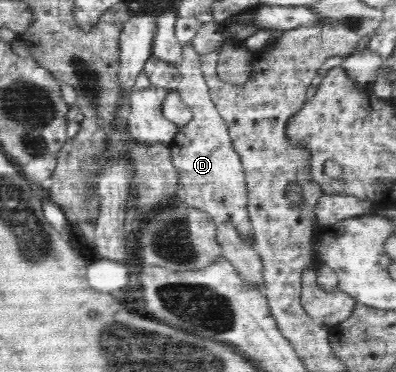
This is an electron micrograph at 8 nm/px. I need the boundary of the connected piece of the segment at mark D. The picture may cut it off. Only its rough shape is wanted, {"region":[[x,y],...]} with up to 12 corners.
{"region":[[192,43],[169,147],[183,201],[254,242],[244,168]]}

